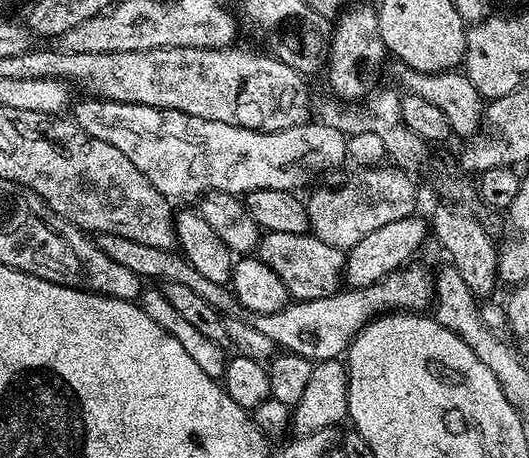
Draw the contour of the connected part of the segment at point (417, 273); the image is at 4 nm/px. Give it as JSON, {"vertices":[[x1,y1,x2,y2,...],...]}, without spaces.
{"vertices":[[403,265,395,271,390,272,384,278,368,287,348,287,337,289,334,294,317,299,298,299,289,301,285,307,274,312,270,316,272,329,270,336,275,346,281,352,288,352,291,355,301,355,309,361,321,361,328,359,339,360,345,354,346,348,352,342,353,336,357,334,371,319,385,313,406,311,409,313,420,313,425,310,424,306,431,304,434,299,434,275,424,267,410,267]]}

